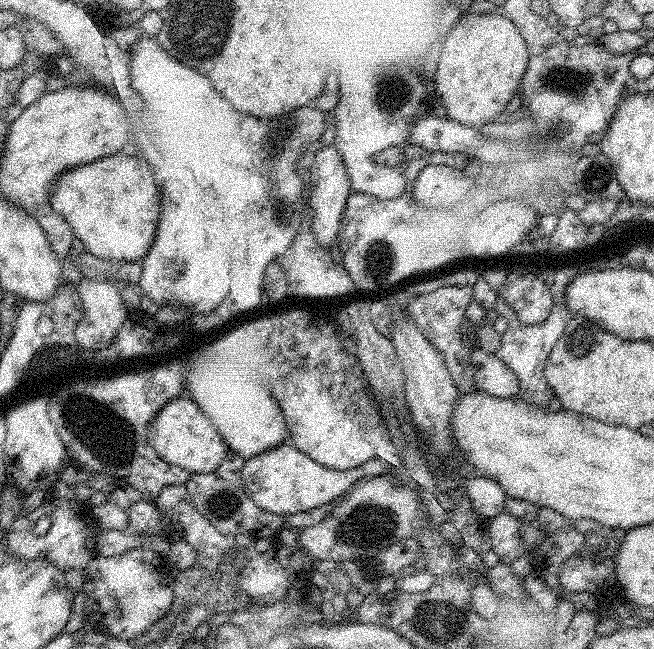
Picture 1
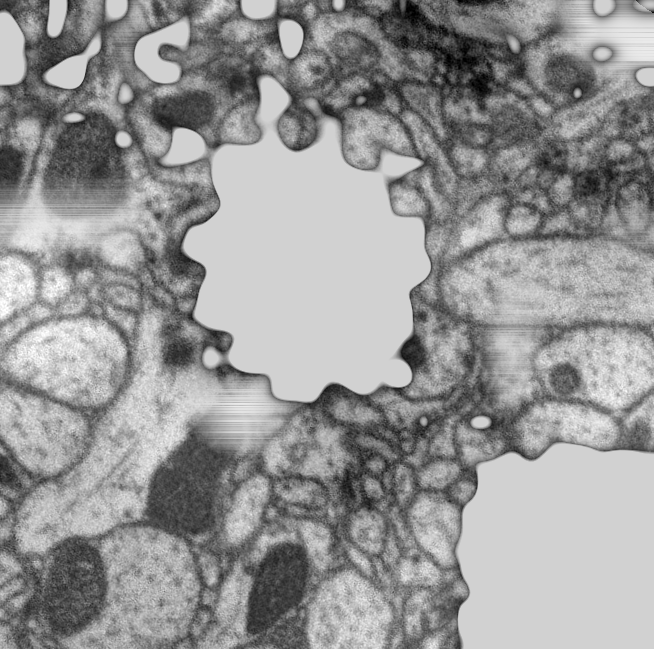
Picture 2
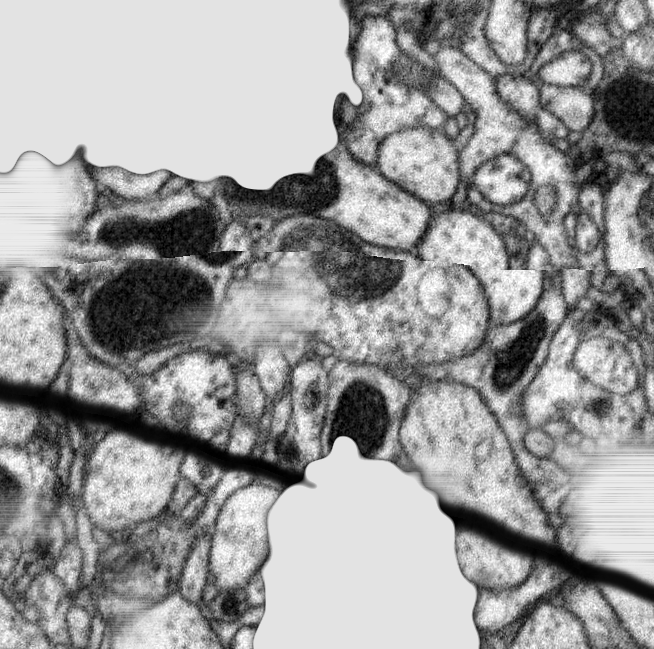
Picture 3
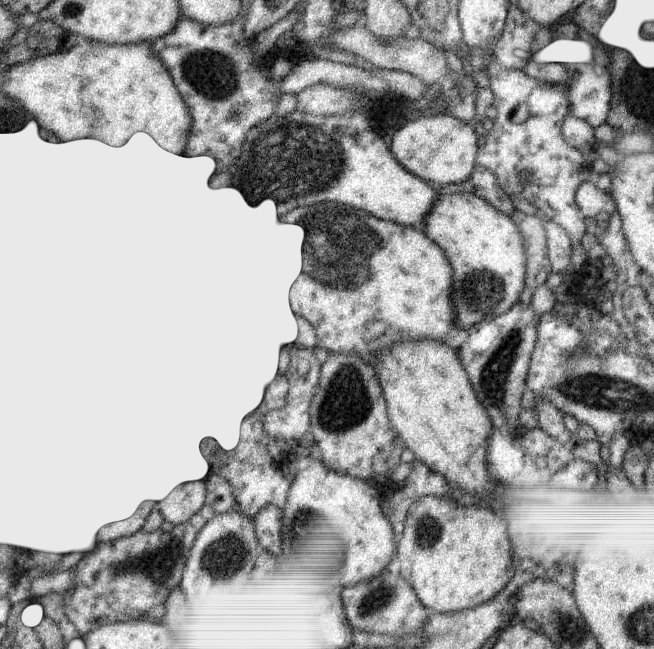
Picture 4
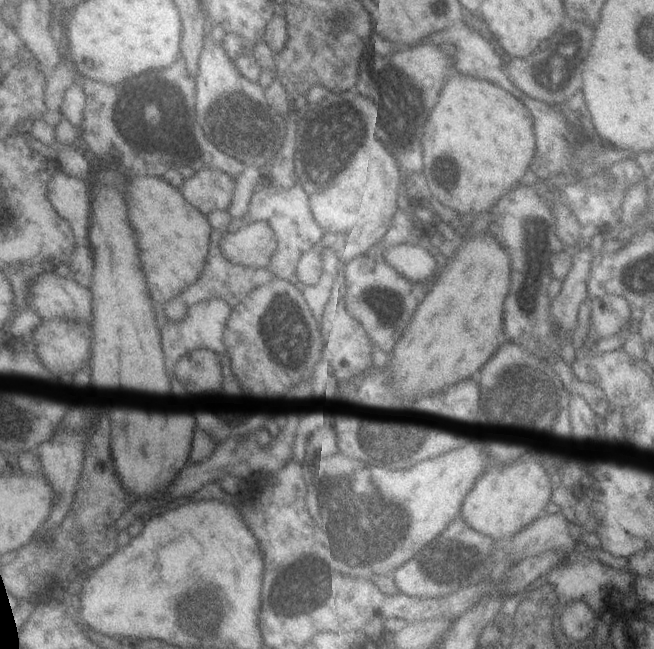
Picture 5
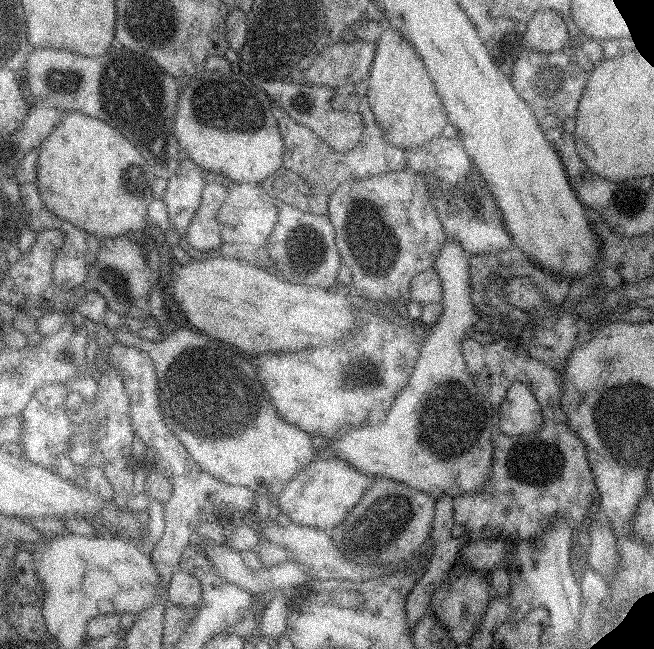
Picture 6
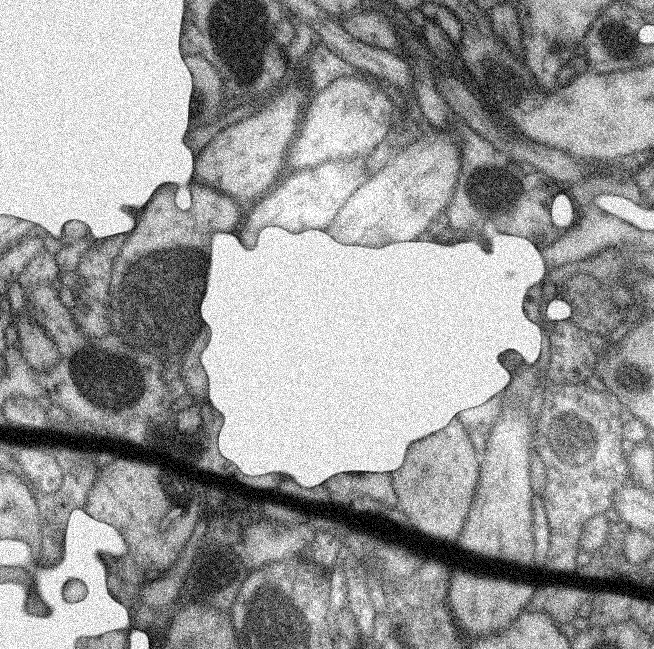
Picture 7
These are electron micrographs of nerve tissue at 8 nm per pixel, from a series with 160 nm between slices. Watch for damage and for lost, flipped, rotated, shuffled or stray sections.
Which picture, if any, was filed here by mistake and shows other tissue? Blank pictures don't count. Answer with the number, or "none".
none

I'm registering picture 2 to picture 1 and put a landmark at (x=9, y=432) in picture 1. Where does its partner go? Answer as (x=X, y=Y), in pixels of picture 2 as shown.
(x=105, y=74)

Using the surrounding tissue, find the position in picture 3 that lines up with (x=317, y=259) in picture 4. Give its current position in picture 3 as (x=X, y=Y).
(x=330, y=270)

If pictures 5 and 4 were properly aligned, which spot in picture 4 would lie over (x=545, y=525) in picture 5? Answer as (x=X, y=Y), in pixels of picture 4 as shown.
(x=461, y=113)

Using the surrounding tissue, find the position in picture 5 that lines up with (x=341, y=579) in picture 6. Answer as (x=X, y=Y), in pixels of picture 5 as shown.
(x=527, y=586)

